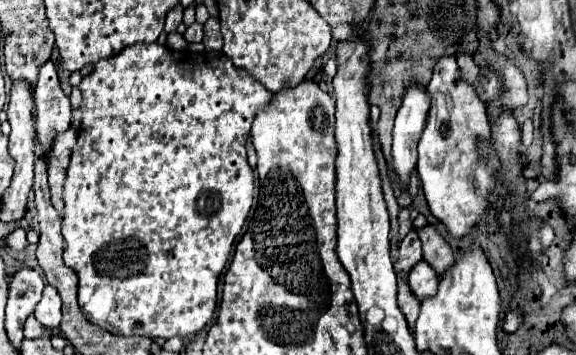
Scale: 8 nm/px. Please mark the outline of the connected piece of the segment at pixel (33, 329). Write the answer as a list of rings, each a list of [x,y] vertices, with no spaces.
[[[33,314],[27,318],[27,322],[25,322],[25,338],[39,338],[39,336],[43,336],[45,330],[47,330],[47,328],[41,326],[41,324],[35,320]]]

